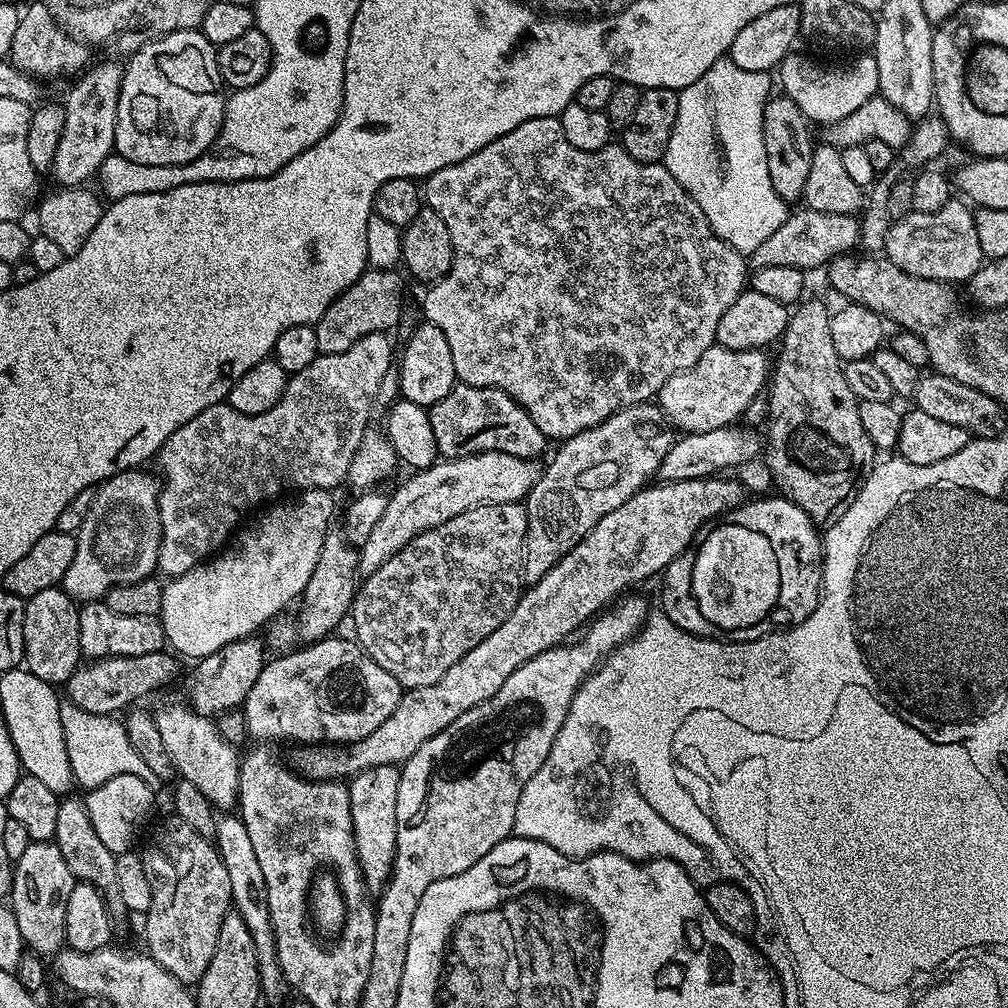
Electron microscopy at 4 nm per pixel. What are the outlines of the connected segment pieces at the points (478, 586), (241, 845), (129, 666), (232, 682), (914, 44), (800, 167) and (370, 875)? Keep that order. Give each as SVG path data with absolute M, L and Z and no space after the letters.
M523 503L483 504L474 510L466 510L466 514L458 514L458 518L450 518L446 522L442 522L442 526L431 528L415 536L409 544L402 546L402 550L398 550L398 554L394 554L386 562L382 562L382 566L378 566L378 570L367 573L357 587L356 596L352 600L350 609L350 624L352 620L352 628L356 631L354 633L356 643L363 648L369 658L378 662L378 666L382 666L382 670L386 670L386 674L394 674L401 689L434 686L434 682L438 682L438 678L442 678L442 674L446 674L446 670L450 670L450 666L454 666L454 662L466 658L466 654L470 654L470 650L474 650L474 646L478 646L478 642L482 642L482 638L494 634L494 630L498 630L498 626L502 626L502 622L506 622L506 618L514 610L516 603L520 601L527 525L528 509Z
M221 811L216 817L214 843L222 858L222 866L226 866L226 874L230 877L232 908L242 918L242 922L246 922L246 927L250 929L250 938L254 938L261 997L266 1002L268 1000L272 1004L278 1004L282 1001L282 1004L287 999L286 994L289 995L290 989L281 972L281 967L278 966L277 947L274 946L274 930L270 926L270 906L266 903L266 882L258 858L254 855L250 834L246 834L243 819L231 811Z
M165 650L137 656L106 656L103 660L81 663L74 675L68 679L67 703L78 706L90 714L111 716L123 713L137 702L143 701L140 700L143 696L166 687L179 674L179 662L181 663L171 651Z
M251 635L244 640L235 640L222 646L222 650L199 657L195 661L196 669L188 676L188 697L186 697L193 712L199 716L216 718L243 705L246 694L250 694L250 686L258 682L258 674L262 674L266 663L265 641L256 639L260 638Z
M892 20L890 26L892 36L877 35L874 45L874 55L878 62L879 95L910 118L925 117L933 111L936 95L932 61L934 26L929 20L918 20L918 22Z
M783 94L773 95L766 102L764 113L762 114L762 142L766 142L766 167L770 170L770 182L774 182L774 190L778 198L785 202L799 201L806 190L806 177L810 174L810 158L814 141L808 133L808 120L805 109L796 103L795 99Z
M397 765L374 766L351 777L347 785L350 794L350 818L356 847L356 861L368 884L369 893L376 894L383 889L392 876L396 857L396 834L398 832L398 782L400 768Z

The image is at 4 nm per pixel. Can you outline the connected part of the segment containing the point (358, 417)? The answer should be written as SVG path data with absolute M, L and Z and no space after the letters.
M386 332L366 334L366 338L358 338L358 342L354 342L354 346L350 346L350 350L329 352L316 356L314 362L310 362L310 366L306 366L306 370L298 370L289 375L288 385L282 394L282 398L273 408L266 410L262 414L254 414L253 416L250 414L242 414L238 410L231 408L227 402L221 402L214 406L210 406L206 410L202 410L202 414L190 418L190 422L186 422L186 426L174 430L174 434L170 434L170 438L166 438L166 442L160 447L158 453L161 472L159 472L159 475L162 477L162 487L159 495L160 553L158 554L158 562L156 563L157 569L159 569L161 573L163 571L165 572L165 577L171 578L173 576L186 574L194 566L204 563L204 561L209 559L213 554L219 553L221 549L229 543L233 533L241 527L242 521L245 519L243 516L246 515L251 508L257 507L256 509L259 509L265 502L275 501L277 497L279 497L276 495L279 494L280 488L296 488L295 490L303 490L305 488L327 488L329 490L336 490L336 487L338 487L340 483L343 485L345 481L347 481L350 462L354 462L354 454L362 442L364 432L370 427L371 420L368 419L371 418L372 412L374 413L374 409L376 408L378 386L382 386L382 378L386 378L386 374L393 371L394 368L392 338L393 337Z

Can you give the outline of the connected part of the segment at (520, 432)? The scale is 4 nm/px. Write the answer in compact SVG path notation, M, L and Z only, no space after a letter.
M458 382L452 387L450 394L442 398L442 402L433 404L428 409L428 417L430 418L430 430L434 430L436 451L446 460L457 460L479 452L501 452L502 454L514 454L523 460L536 460L544 444L546 445L546 437L542 434L542 430L538 430L538 426L534 426L534 418L530 418L530 414L526 414L526 410L518 402L514 402L510 394L497 388L479 388Z

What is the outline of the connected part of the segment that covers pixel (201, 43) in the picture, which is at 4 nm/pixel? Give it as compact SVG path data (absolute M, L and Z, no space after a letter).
M193 30L190 32L171 32L169 36L161 36L159 40L151 40L149 44L143 44L137 52L127 57L124 64L124 77L122 78L122 90L118 98L118 126L116 127L115 151L124 156L130 162L142 162L146 166L170 166L171 164L188 164L196 160L203 152L215 142L220 133L220 127L224 121L225 93L220 93L222 81L220 70L216 61L217 45L214 45L204 37L203 32Z

